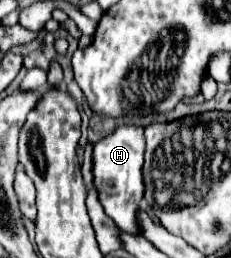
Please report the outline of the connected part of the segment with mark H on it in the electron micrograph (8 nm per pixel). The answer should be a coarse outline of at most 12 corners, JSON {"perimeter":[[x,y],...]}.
{"perimeter":[[118,125],[94,145],[106,215],[140,235],[144,127]]}

